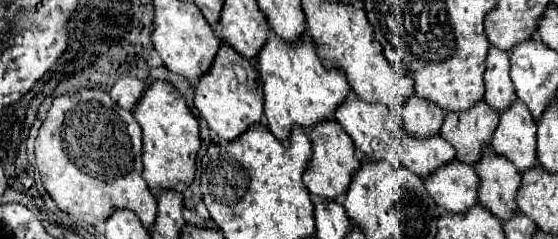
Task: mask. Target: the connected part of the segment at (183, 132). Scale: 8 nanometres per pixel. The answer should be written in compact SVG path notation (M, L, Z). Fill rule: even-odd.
M158 80L144 92L132 114L140 124L144 136L142 162L144 162L144 180L148 182L150 190L156 194L162 188L174 190L178 184L190 186L194 182L196 154L200 150L202 140L198 132L198 120L188 108L184 96L180 96L172 84Z

